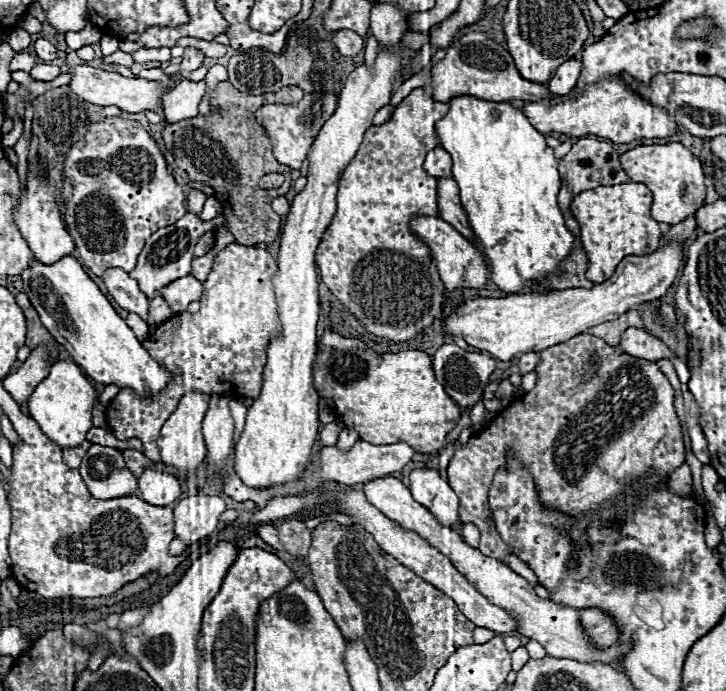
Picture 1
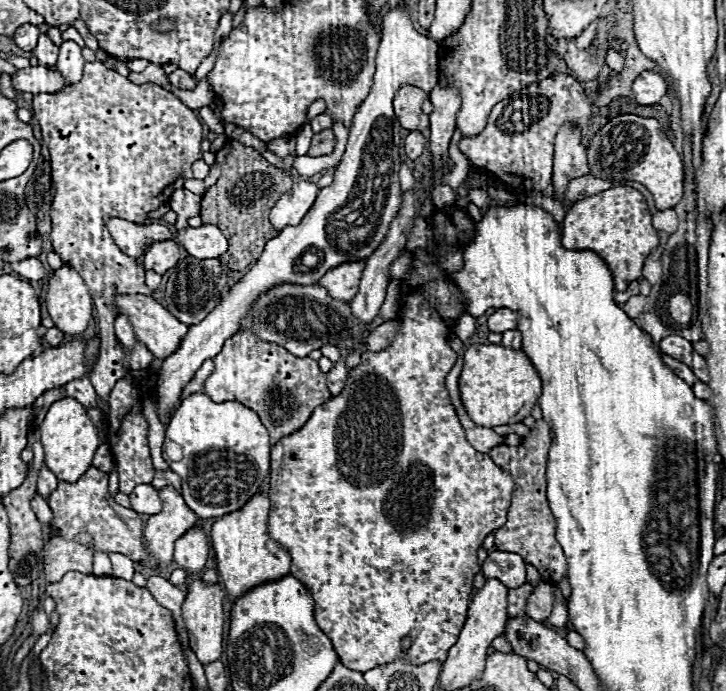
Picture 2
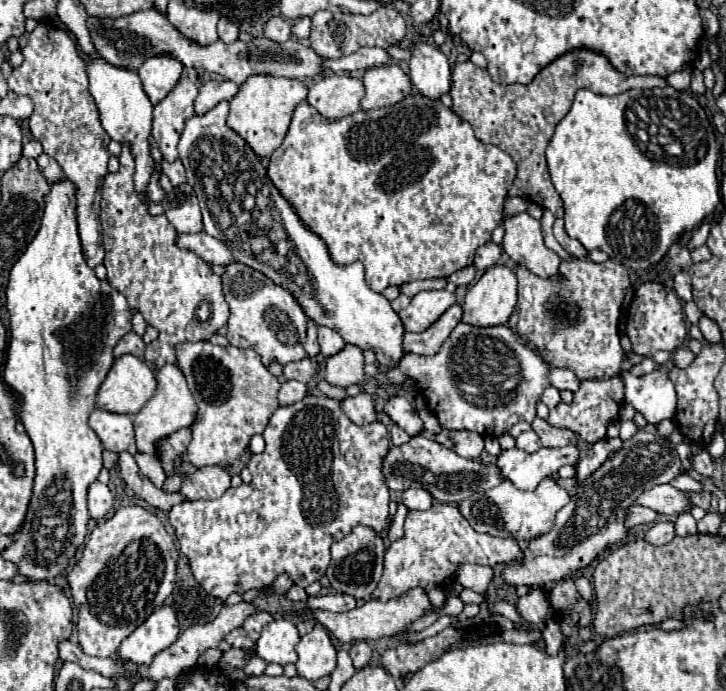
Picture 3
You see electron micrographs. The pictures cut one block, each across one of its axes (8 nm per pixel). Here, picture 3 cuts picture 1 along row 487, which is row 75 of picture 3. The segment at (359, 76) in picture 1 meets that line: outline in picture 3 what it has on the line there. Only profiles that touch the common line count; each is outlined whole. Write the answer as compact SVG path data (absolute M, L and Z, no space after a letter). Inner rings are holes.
M254 74L248 76L244 84L240 84L236 96L230 98L230 114L228 126L236 130L258 156L270 156L276 150L290 126L290 118L294 108L306 100L306 86L300 80L284 78L284 76L266 76Z

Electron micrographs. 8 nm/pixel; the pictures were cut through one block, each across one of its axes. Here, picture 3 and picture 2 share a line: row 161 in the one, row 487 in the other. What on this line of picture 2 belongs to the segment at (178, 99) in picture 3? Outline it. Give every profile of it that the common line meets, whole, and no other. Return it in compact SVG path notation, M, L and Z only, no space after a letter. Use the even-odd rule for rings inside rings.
M166 486L160 490L162 498L162 512L150 516L144 528L148 552L158 562L172 562L174 542L188 532L198 516L184 504L184 498L174 490L174 486Z

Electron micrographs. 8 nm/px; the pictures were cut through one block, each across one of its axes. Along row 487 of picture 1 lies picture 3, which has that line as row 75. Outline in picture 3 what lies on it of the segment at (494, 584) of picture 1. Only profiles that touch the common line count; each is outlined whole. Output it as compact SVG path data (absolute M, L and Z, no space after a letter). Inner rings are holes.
M388 64L366 70L364 88L366 94L360 102L362 110L384 108L400 102L410 94L410 78L402 72L400 66Z

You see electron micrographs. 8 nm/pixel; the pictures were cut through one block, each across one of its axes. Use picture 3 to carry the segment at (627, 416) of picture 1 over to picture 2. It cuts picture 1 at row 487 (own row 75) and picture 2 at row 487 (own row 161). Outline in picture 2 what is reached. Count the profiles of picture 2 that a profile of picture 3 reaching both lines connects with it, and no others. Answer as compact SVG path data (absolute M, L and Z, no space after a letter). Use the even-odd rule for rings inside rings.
M536 420L536 426L530 428L530 432L522 438L522 442L514 448L500 444L494 450L490 450L490 458L496 466L506 470L514 478L514 492L508 508L508 522L500 526L496 536L496 548L502 552L516 552L524 558L526 564L532 564L538 568L544 582L558 586L562 578L568 576L566 570L566 558L556 542L556 518L550 512L550 506L546 502L546 462L548 462L548 450L550 450L550 428L544 420Z

